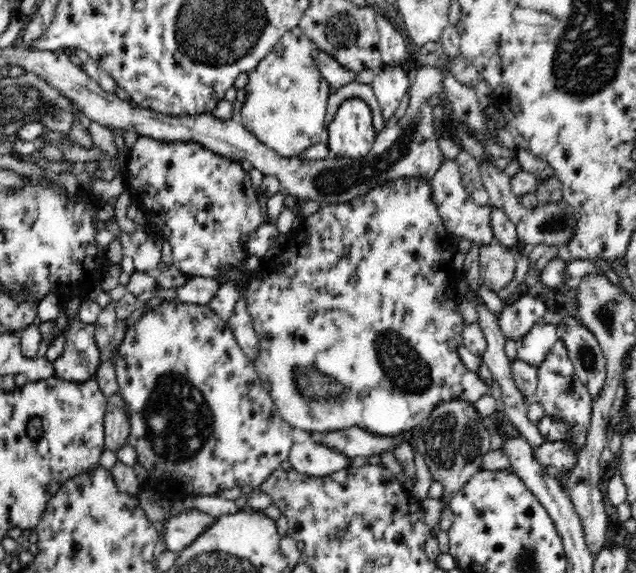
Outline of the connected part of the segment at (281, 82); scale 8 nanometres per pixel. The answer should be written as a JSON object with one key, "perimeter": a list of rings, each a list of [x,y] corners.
{"perimeter":[[[296,25],[278,40],[274,50],[264,60],[260,60],[258,66],[250,72],[249,81],[245,86],[248,97],[240,113],[241,124],[268,149],[284,157],[300,157],[302,150],[319,143],[327,143],[327,86],[330,84],[322,78],[311,60],[311,52],[314,49],[318,49],[317,46]]]}

